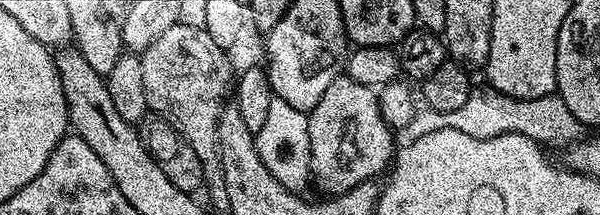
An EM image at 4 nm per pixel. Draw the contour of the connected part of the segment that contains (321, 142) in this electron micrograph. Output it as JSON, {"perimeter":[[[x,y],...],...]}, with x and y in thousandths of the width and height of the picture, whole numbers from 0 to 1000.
{"perimeter":[[[568,344],[535,437],[535,474],[515,526],[515,698],[518,702],[518,837],[547,916],[565,912],[572,893],[588,884],[588,865],[607,856],[610,837],[625,837],[630,800],[643,805],[662,707],[660,637],[655,600],[637,540],[632,488],[633,433],[615,400],[602,400],[602,381],[588,381],[577,344]]]}

